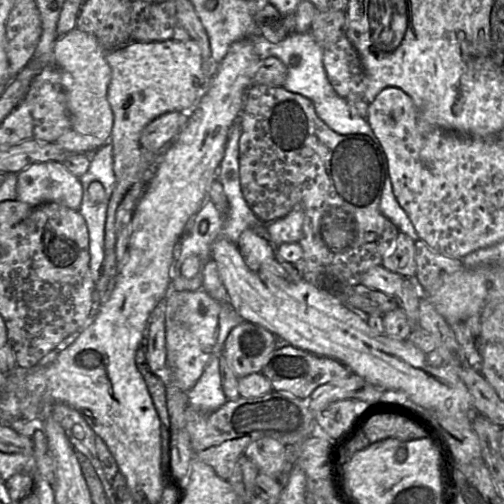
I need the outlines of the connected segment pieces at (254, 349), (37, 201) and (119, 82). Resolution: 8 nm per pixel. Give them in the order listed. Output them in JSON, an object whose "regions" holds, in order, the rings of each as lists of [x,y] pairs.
{"regions":[[[[244,320],[230,331],[223,353],[237,378],[241,378],[261,372],[276,343],[276,336],[270,331]]],[[[48,161],[33,163],[17,173],[17,200],[30,206],[57,202],[79,210],[83,187],[63,163]]],[[[192,38],[186,41],[170,39],[154,42],[129,42],[119,48],[106,50],[105,58],[111,69],[107,100],[113,112],[113,126],[107,143],[112,146],[113,171],[116,179],[119,180],[130,167],[138,164],[140,160],[142,130],[164,113],[189,112],[208,86],[208,80],[202,68],[200,47]]]]}

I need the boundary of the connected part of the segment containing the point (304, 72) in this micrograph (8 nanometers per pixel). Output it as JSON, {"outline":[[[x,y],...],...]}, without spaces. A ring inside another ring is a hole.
{"outline":[[[294,31],[287,34],[283,41],[270,45],[267,56],[278,58],[287,67],[287,77],[282,87],[289,92],[300,94],[311,100],[316,115],[332,131],[340,135],[363,134],[377,140],[367,119],[353,116],[347,99],[338,96],[332,88],[323,65],[323,51],[310,32],[300,33]],[[293,55],[298,55],[301,59],[296,66],[290,64],[290,58]]]}

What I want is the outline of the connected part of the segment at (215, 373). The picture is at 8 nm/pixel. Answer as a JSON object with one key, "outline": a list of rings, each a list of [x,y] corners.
{"outline":[[[218,357],[210,359],[197,383],[187,394],[190,406],[201,413],[213,412],[228,401],[221,384]]]}

